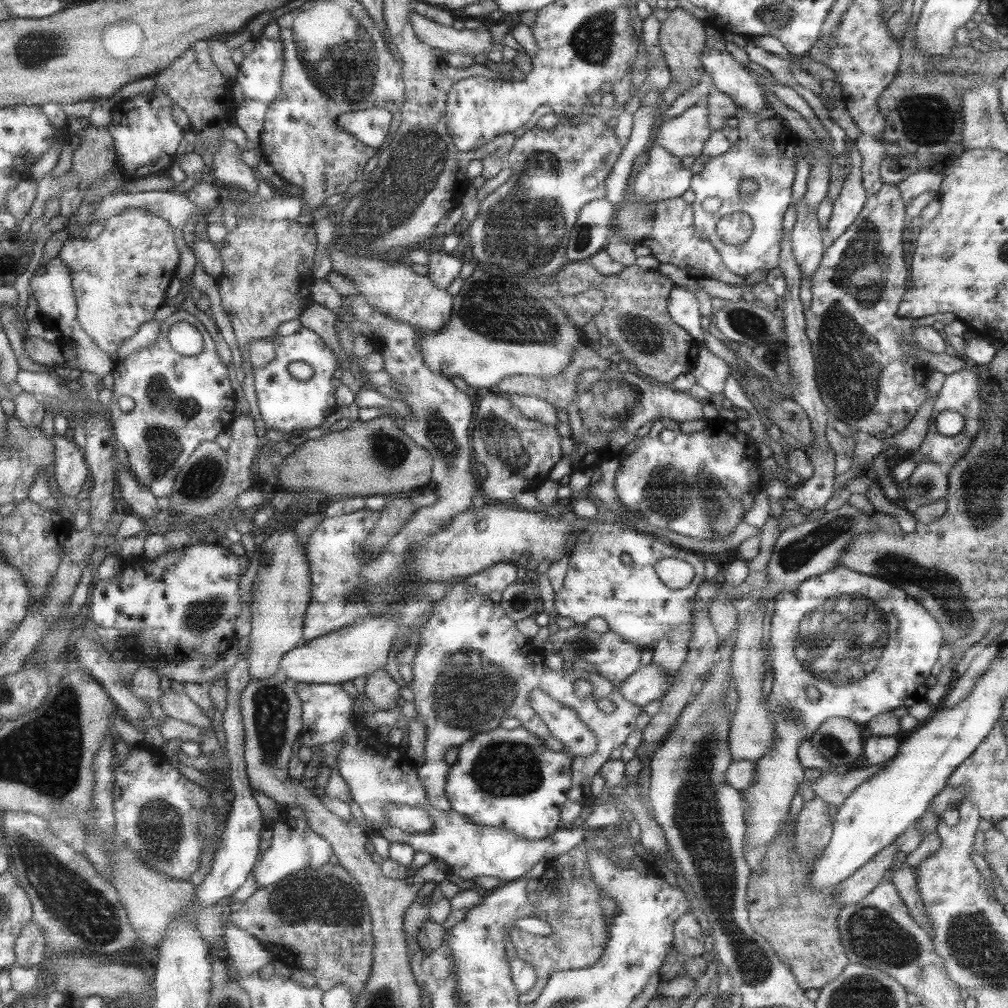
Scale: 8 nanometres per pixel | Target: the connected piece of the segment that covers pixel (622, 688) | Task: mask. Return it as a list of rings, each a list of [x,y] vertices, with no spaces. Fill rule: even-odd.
[[[651,661],[630,674],[619,684],[618,691],[627,702],[643,707],[652,700],[660,700],[673,677],[674,674],[666,674]]]

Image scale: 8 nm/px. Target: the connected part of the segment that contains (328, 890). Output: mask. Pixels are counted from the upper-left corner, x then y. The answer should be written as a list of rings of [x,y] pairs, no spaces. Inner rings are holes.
[[[327,863],[321,868],[304,868],[275,885],[259,889],[244,904],[233,907],[230,922],[257,937],[276,958],[280,957],[291,966],[297,976],[309,972],[316,978],[315,986],[325,992],[344,984],[354,996],[359,996],[374,971],[375,943],[370,907],[359,882],[344,866]]]

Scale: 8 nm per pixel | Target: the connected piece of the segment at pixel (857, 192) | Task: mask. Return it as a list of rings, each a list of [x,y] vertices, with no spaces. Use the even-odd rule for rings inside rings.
[[[852,145],[845,154],[844,161],[851,165],[851,169],[842,182],[838,197],[831,204],[831,214],[824,228],[824,233],[829,233],[829,236],[834,239],[841,236],[853,222],[867,196],[861,184],[860,154],[855,145]]]

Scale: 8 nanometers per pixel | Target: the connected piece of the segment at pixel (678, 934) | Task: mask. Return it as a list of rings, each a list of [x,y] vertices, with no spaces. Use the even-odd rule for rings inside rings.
[[[686,912],[683,916],[680,916],[673,923],[672,931],[674,934],[672,946],[679,954],[684,957],[704,955],[704,937],[697,920],[691,912]]]

